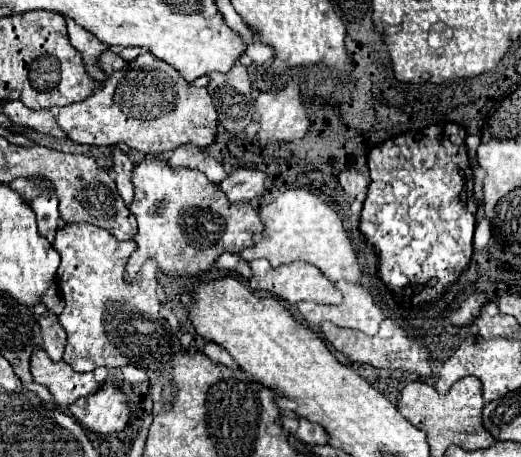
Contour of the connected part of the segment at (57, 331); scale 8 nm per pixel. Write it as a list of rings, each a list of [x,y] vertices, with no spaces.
[[[56,314],[40,316],[38,324],[40,324],[40,332],[42,332],[40,348],[48,354],[50,360],[54,360],[54,362],[60,360],[64,346],[66,346],[66,334],[64,334],[62,326],[58,324],[58,316]]]

